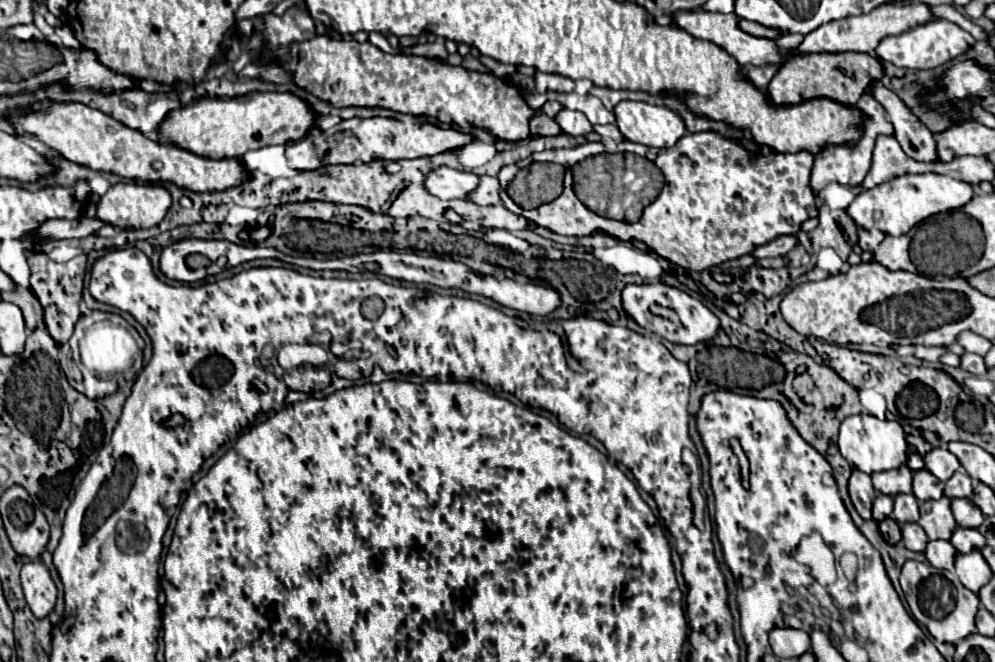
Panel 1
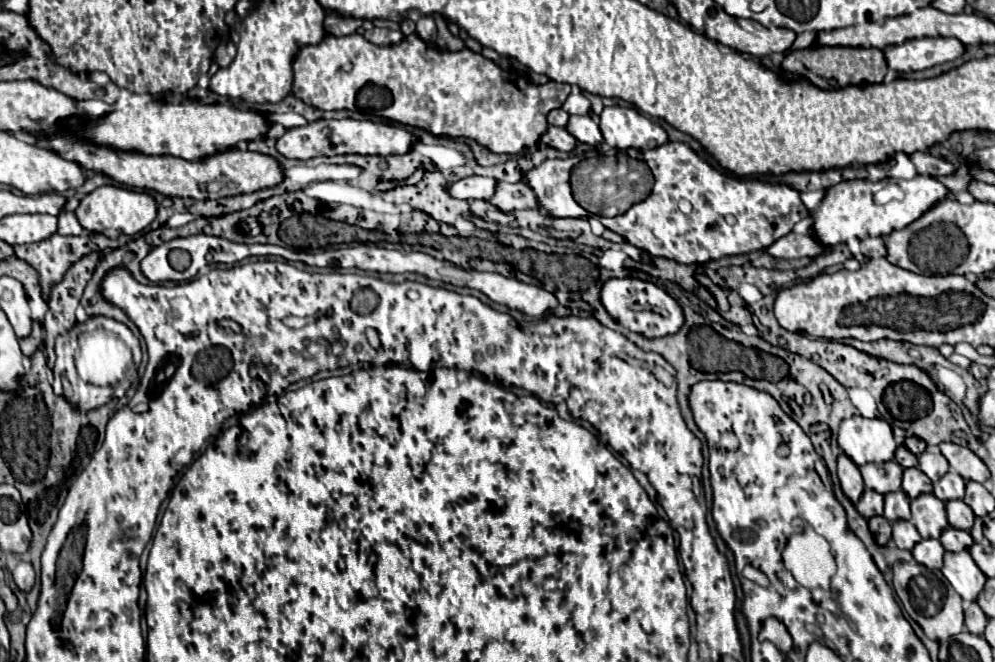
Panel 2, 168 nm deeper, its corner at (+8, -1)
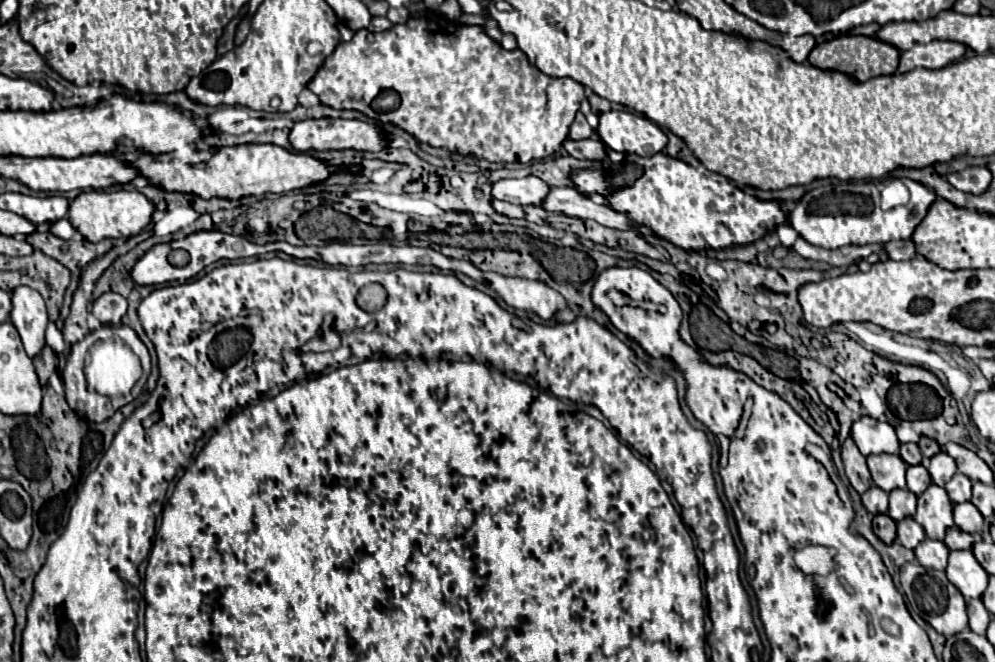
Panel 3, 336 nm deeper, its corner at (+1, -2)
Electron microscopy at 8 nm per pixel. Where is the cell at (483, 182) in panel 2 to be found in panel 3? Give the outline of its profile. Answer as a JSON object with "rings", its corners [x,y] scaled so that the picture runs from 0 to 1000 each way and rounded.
{"rings":[[[529,266],[523,272],[501,272],[494,275],[494,296],[513,308],[537,308],[541,311],[549,296],[551,278],[539,266]]]}

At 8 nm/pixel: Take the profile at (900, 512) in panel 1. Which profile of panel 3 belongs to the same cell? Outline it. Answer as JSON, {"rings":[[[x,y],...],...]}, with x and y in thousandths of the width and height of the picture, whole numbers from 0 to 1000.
{"rings":[[[896,740],[892,776],[901,789],[911,782],[911,779],[919,779],[921,776],[921,749],[915,740]]]}

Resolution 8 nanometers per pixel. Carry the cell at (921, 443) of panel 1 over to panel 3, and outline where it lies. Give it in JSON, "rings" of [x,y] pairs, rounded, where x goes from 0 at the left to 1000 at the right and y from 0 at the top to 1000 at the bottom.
{"rings":[[[925,659],[923,674],[925,674],[925,680],[927,680],[927,686],[929,686],[931,692],[937,692],[939,686],[943,686],[943,683],[945,683],[945,674],[941,671],[941,665],[931,662],[931,659]]]}

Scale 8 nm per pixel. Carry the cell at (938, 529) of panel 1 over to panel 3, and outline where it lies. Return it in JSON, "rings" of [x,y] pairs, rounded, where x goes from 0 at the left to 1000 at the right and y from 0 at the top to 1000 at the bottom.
{"rings":[[[937,731],[923,749],[923,773],[919,785],[929,798],[935,816],[949,816],[951,801],[959,792],[957,767],[953,746],[949,737]]]}

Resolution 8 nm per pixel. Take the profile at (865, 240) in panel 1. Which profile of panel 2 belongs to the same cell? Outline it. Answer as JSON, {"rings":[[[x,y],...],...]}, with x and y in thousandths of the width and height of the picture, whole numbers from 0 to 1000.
{"rings":[[[873,358],[865,364],[865,379],[869,388],[891,388],[891,373],[885,358]]]}

